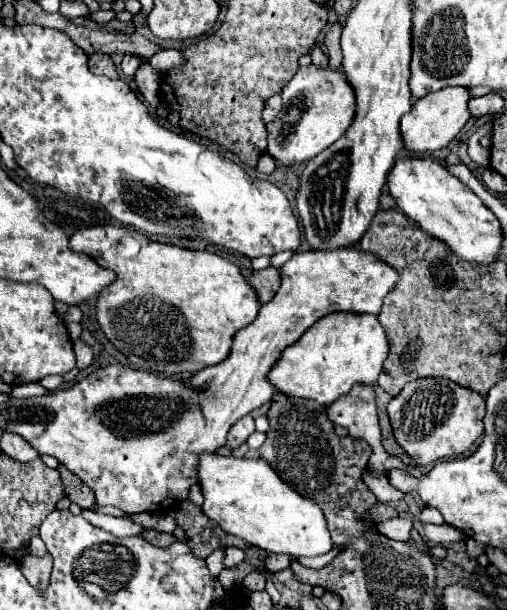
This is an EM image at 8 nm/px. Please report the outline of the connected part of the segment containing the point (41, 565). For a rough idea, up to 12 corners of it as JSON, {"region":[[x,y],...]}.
{"region":[[51,553],[25,557],[21,573],[33,587],[47,587]]}

